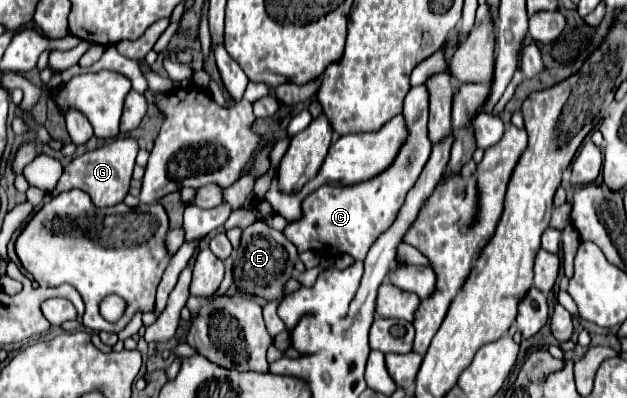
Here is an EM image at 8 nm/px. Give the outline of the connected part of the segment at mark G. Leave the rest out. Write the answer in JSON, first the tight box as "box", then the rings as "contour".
{"box":[50,138,138,208],"contour":[[[118,138],[112,144],[106,144],[102,148],[86,152],[86,154],[74,158],[64,168],[64,174],[58,180],[58,186],[52,190],[50,196],[56,196],[60,190],[80,188],[80,190],[90,194],[92,204],[96,204],[96,208],[120,204],[126,198],[128,188],[130,188],[130,178],[132,178],[132,168],[134,168],[136,154],[138,154],[138,142],[134,138]]]}

